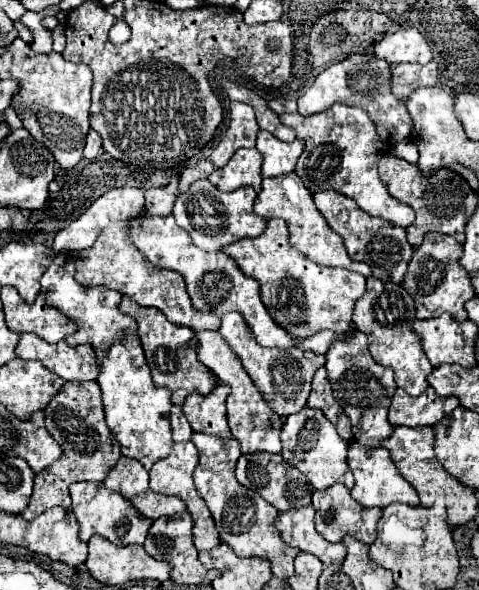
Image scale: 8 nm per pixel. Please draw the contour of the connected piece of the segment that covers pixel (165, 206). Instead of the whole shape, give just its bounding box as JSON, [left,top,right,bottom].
[145,187,177,215]

